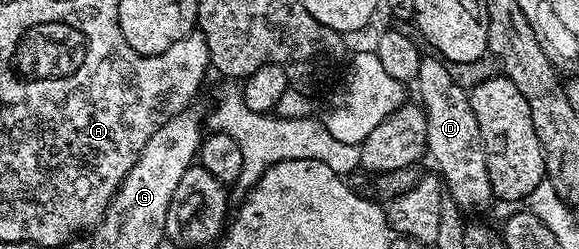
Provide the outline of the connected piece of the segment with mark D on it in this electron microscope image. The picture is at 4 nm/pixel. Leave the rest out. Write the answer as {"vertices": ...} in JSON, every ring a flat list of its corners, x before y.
{"vertices":[[422,58,415,80,416,98,425,111,427,121,427,155,437,162,436,170,443,180,444,190,453,198,457,208,465,213,481,211,488,203,492,204,494,198,479,121,475,121,475,109,471,109,469,91,455,84,443,59,432,58]]}

